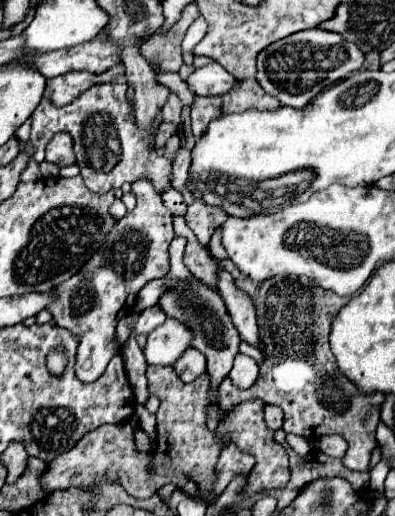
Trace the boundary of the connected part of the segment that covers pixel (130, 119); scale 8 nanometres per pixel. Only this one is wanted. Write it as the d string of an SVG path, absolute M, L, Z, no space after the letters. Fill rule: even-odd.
M120 74L116 80L108 84L96 84L74 98L70 104L56 108L50 100L42 100L38 110L32 114L32 130L30 130L30 148L32 158L42 162L42 154L50 138L58 132L66 132L74 140L76 164L80 166L80 174L94 194L104 194L112 188L120 188L124 182L132 184L138 178L150 178L156 182L156 190L162 194L166 184L160 184L158 178L158 154L154 150L154 138L162 116L158 114L148 128L138 128L134 118L134 108L126 98L128 80ZM160 186L160 188L158 188Z

